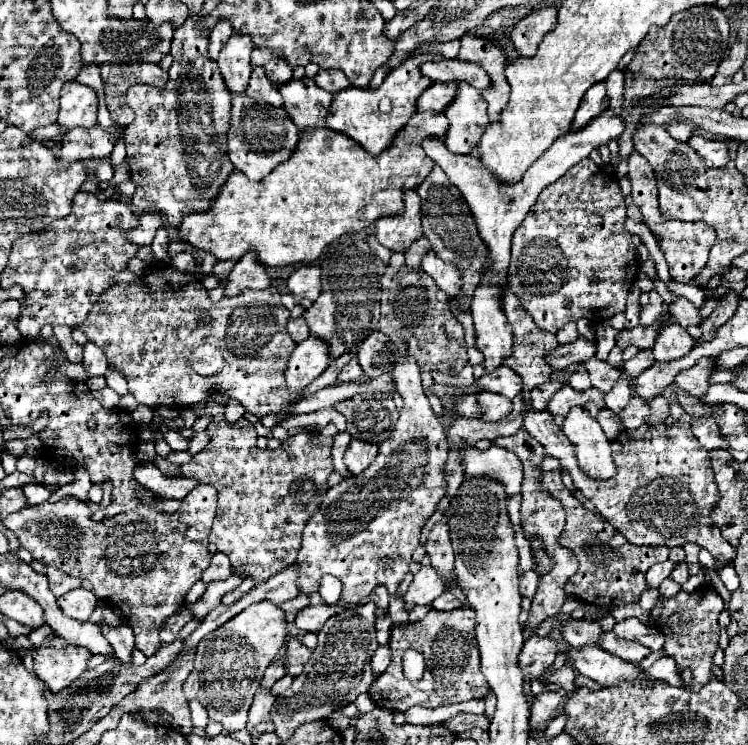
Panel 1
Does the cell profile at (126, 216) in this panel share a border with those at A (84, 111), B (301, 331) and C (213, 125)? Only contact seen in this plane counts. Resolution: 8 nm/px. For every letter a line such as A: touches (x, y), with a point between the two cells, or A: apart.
A: apart
B: apart
C: touches (132, 208)

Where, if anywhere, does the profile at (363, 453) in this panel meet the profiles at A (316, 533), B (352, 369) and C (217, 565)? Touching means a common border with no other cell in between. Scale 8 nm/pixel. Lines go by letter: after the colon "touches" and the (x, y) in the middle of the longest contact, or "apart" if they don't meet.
A: touches (369, 464)
B: apart
C: apart

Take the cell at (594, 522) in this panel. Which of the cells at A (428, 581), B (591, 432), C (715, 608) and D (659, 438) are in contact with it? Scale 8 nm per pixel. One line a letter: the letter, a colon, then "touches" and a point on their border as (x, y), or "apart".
A: apart
B: apart
C: touches (623, 604)
D: touches (626, 537)

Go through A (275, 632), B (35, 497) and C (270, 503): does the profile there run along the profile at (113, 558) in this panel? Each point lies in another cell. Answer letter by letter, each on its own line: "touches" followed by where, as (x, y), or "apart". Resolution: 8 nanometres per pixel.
A: apart
B: touches (38, 504)
C: touches (216, 506)

